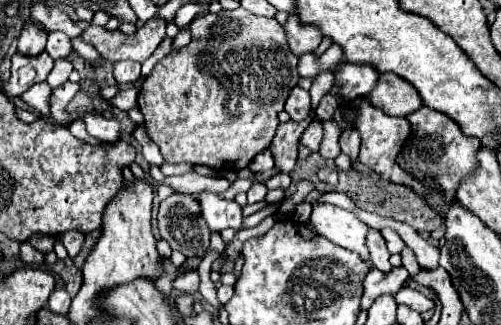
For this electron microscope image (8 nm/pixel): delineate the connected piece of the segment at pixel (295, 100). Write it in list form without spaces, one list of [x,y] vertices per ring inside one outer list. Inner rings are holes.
[[[299,85],[295,89],[291,89],[287,101],[285,101],[285,111],[291,115],[293,121],[301,121],[307,117],[307,111],[311,107],[311,99],[309,93],[305,89],[301,89]]]

